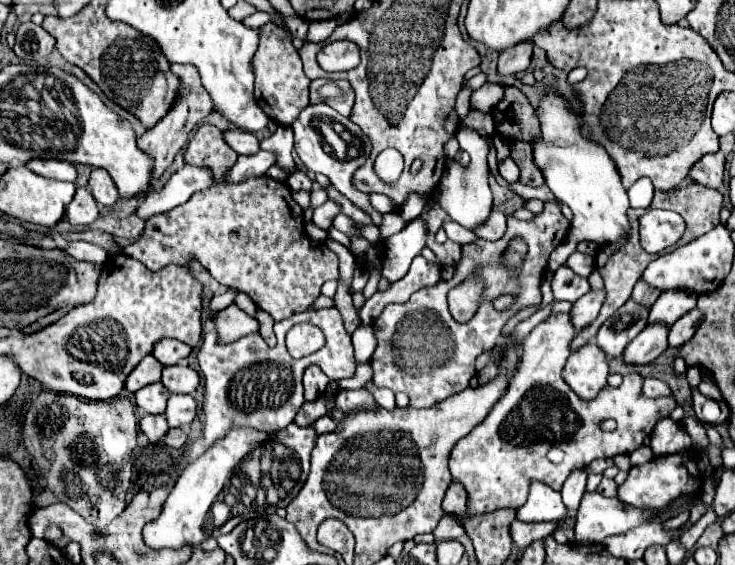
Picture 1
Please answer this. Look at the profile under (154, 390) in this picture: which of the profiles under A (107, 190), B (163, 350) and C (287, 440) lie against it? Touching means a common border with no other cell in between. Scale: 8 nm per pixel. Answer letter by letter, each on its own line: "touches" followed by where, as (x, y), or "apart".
A: apart
B: apart
C: apart

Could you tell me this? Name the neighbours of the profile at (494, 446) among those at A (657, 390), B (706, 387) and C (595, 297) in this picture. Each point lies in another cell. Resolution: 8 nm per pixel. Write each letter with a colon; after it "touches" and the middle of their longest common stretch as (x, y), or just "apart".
A: touches (649, 396)
B: apart
C: touches (572, 322)

